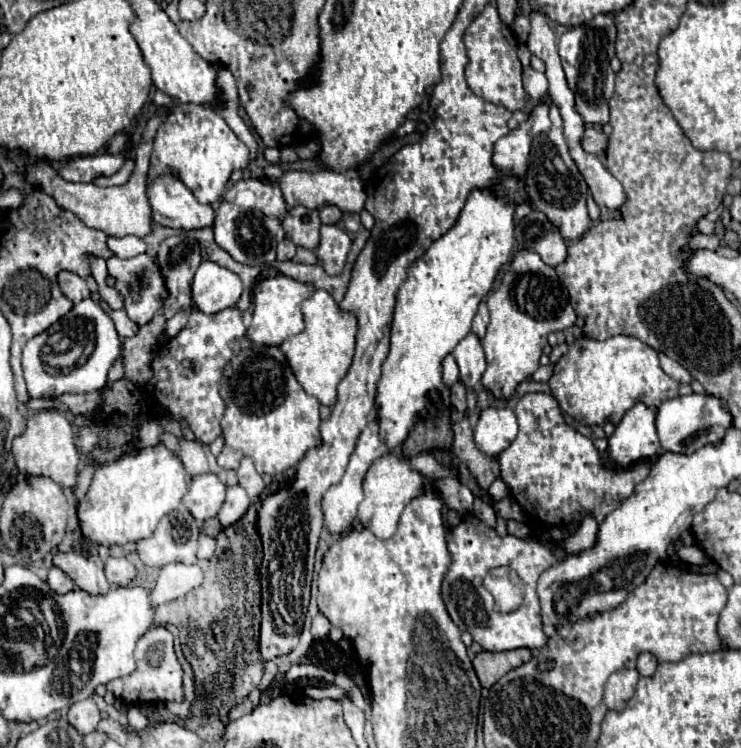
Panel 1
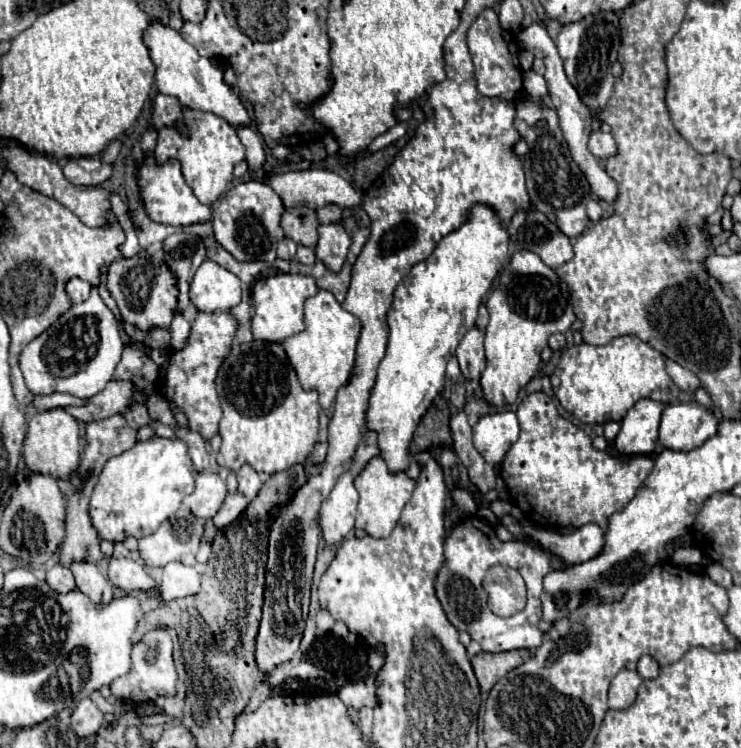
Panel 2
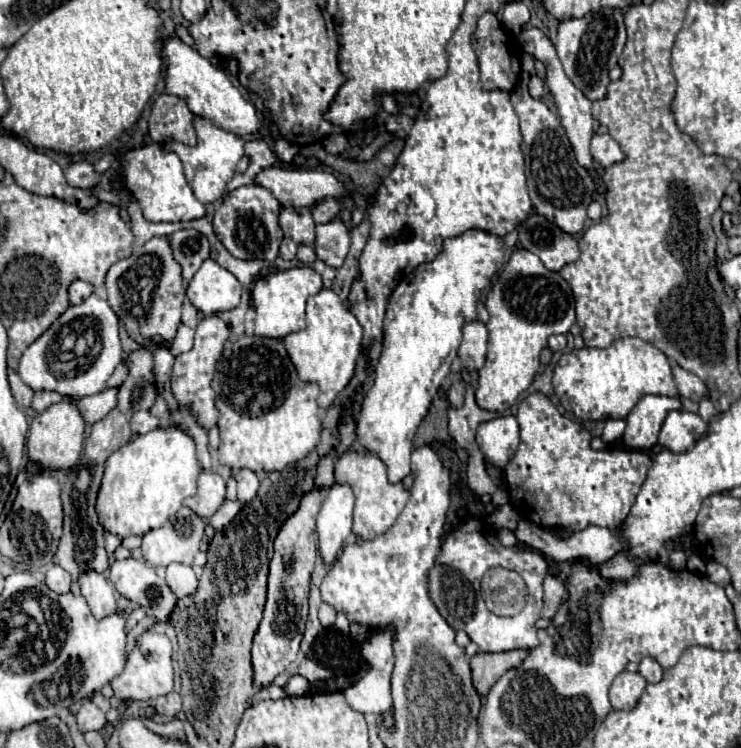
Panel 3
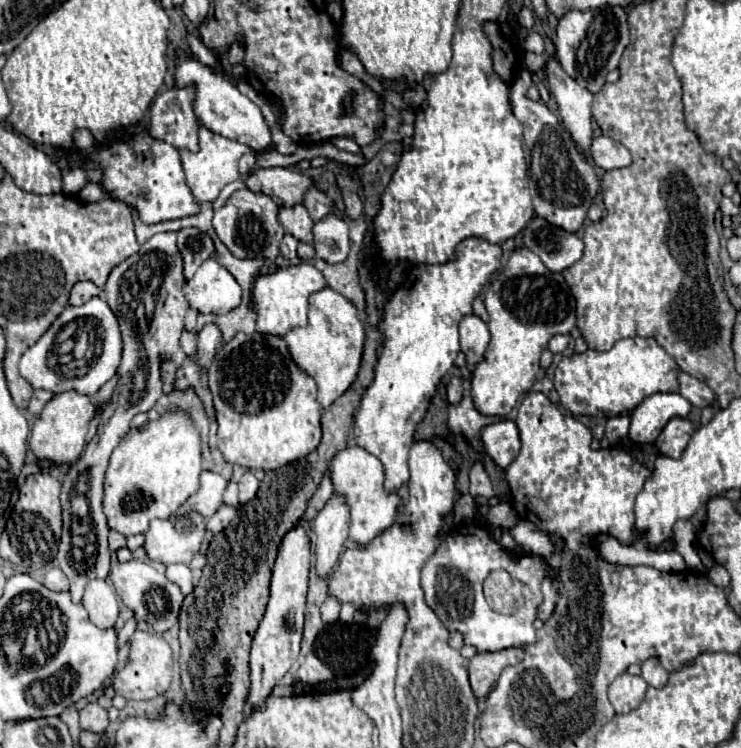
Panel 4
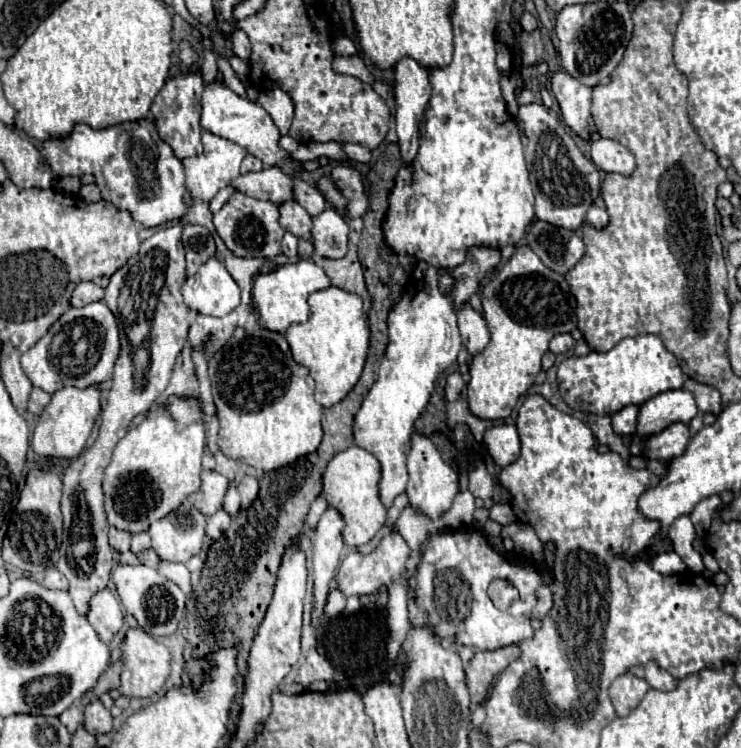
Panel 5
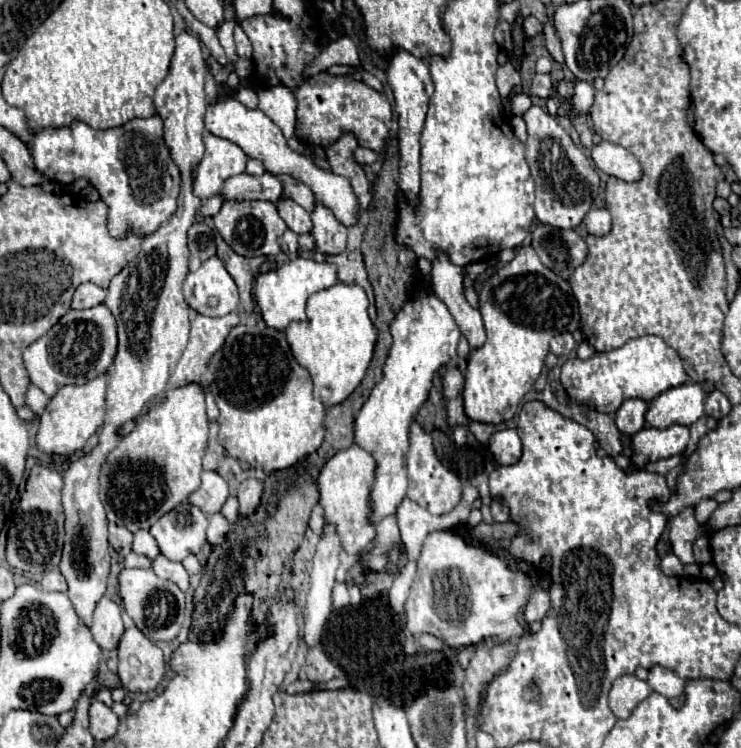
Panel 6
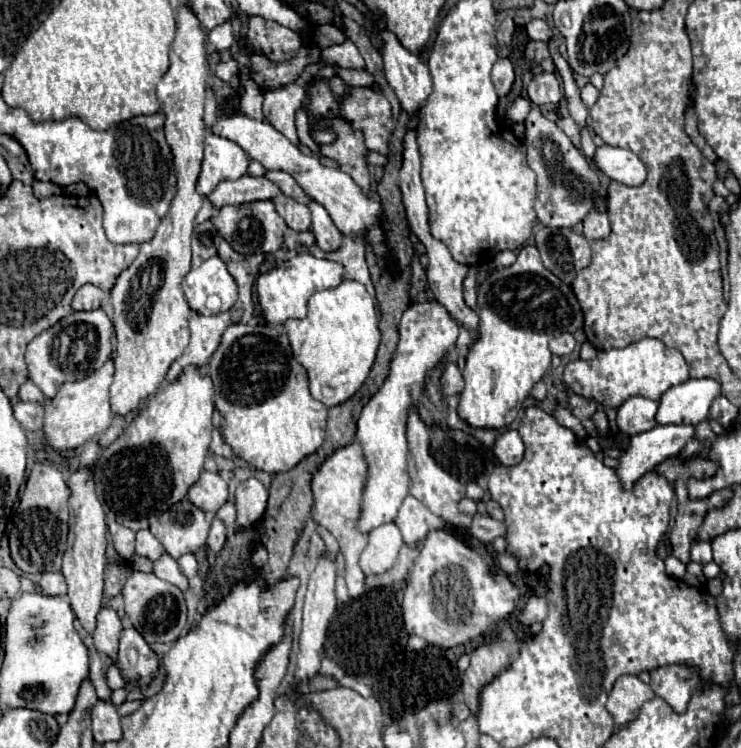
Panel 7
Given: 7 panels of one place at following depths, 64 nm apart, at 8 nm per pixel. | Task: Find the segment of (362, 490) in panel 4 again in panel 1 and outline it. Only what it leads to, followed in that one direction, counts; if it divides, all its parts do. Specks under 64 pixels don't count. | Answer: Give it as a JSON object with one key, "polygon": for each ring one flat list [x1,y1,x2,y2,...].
{"polygon":[[386,454,384,458,378,458,368,468,368,474,364,476,364,500,358,506,358,520,364,528,368,528,376,538,390,538,396,532,398,518,404,510,404,506,420,494,424,484,422,474,414,472,410,468,408,460,396,458,394,454]]}

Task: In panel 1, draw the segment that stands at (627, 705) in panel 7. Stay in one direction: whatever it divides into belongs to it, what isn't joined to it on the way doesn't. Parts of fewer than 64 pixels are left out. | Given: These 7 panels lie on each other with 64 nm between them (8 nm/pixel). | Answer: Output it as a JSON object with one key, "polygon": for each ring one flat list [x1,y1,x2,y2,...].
{"polygon":[[622,668,618,672,614,672,608,682,606,682,606,690,604,690,604,702,610,710,622,710,628,700,632,698,632,694,636,692,636,682,638,682,638,672,630,670,630,668]]}

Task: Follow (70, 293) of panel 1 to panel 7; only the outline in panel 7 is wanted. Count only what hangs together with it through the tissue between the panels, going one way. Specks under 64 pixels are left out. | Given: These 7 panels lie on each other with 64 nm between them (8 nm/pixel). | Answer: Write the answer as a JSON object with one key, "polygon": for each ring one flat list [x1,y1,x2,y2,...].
{"polygon":[[84,284,72,300,72,310,96,310,100,308,100,300,102,300,102,290,92,284]]}

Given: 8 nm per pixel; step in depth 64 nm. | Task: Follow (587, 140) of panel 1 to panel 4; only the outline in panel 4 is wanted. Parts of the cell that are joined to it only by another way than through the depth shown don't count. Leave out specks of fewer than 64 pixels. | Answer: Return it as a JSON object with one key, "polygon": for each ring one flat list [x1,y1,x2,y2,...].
{"polygon":[[598,136,592,140,590,146,594,164,604,168,604,170,616,170,616,168,626,168,632,164,630,152,616,140,608,136]]}

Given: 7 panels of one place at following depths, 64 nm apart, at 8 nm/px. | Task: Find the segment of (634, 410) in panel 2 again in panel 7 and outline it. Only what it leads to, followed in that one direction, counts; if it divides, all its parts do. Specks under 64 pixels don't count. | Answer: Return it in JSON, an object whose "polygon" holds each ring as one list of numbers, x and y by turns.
{"polygon":[[714,378,686,380,672,386,662,398,656,414,658,424,698,424,708,418,708,410,722,394,720,382]]}

